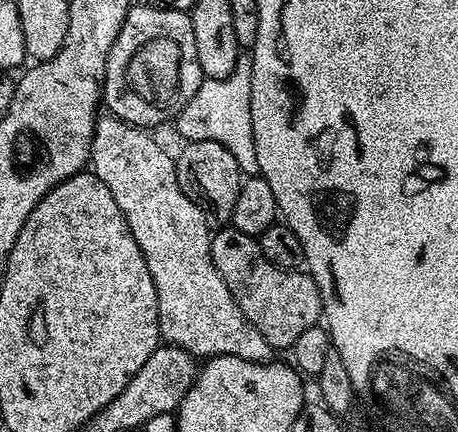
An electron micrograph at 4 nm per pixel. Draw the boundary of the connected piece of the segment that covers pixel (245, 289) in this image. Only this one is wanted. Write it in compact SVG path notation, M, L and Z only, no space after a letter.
M233 228L215 229L210 240L210 251L216 272L220 272L224 284L228 284L228 292L232 292L232 300L236 300L240 312L244 312L271 348L289 348L303 332L308 332L308 328L319 325L322 297L313 278L301 269L276 268L276 264L264 256L255 235Z

